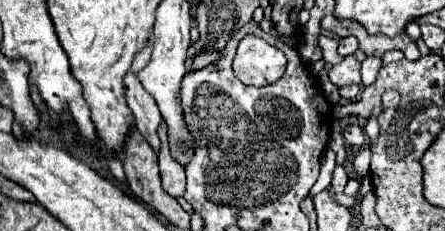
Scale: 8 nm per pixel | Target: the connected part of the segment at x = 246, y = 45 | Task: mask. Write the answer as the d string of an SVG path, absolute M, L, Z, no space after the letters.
M245 36L237 48L232 67L235 76L247 86L267 86L285 72L285 54L257 36Z

